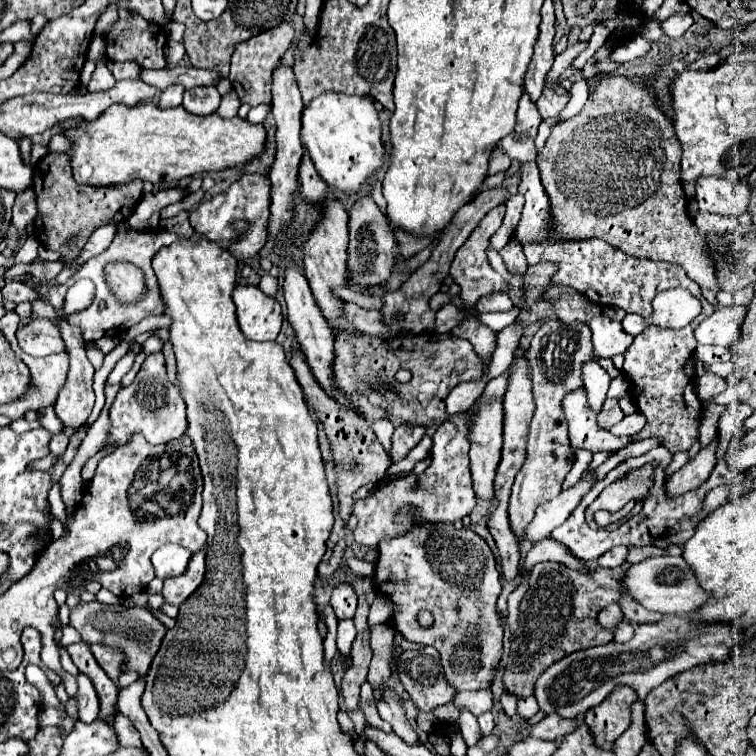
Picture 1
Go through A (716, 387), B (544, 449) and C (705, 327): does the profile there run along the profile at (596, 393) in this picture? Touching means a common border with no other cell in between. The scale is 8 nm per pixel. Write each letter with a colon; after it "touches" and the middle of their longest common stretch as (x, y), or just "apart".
A: apart
B: touches (582, 370)
C: apart

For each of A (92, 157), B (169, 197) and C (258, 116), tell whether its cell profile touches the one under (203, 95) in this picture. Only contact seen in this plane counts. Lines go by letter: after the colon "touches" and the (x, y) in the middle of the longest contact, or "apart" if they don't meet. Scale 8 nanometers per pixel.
A: touches (196, 114)
B: apart
C: apart

